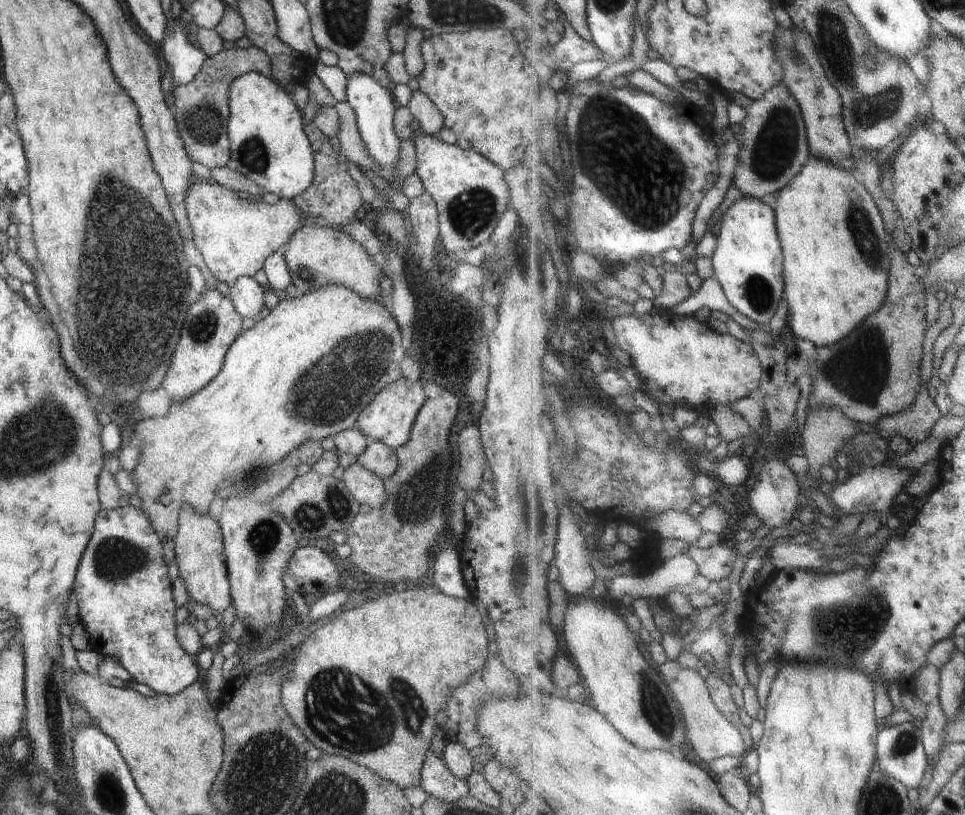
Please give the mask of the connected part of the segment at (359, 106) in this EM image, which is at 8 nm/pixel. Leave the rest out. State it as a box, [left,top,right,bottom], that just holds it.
[345,73,400,182]

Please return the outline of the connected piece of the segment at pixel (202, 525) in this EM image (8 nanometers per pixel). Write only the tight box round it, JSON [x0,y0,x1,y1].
[173,505,232,614]

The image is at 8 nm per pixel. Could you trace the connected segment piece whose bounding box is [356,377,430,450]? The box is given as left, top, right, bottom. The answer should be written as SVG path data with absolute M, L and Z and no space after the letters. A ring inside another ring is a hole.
M400 377L374 395L372 402L358 415L356 428L370 440L383 442L392 450L396 450L399 446L407 443L415 416L429 397L430 390L424 388L420 381L411 381Z

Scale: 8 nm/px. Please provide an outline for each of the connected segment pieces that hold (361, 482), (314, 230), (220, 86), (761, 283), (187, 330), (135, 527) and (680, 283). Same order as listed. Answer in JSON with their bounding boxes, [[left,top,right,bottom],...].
[[341,462,386,508],[281,222,386,304],[175,45,278,170],[713,195,786,325],[163,289,243,403],[72,504,200,695],[654,271,694,312]]

